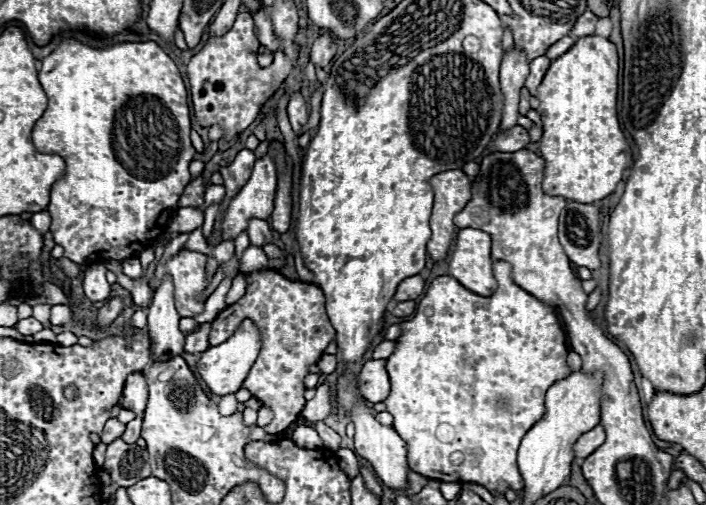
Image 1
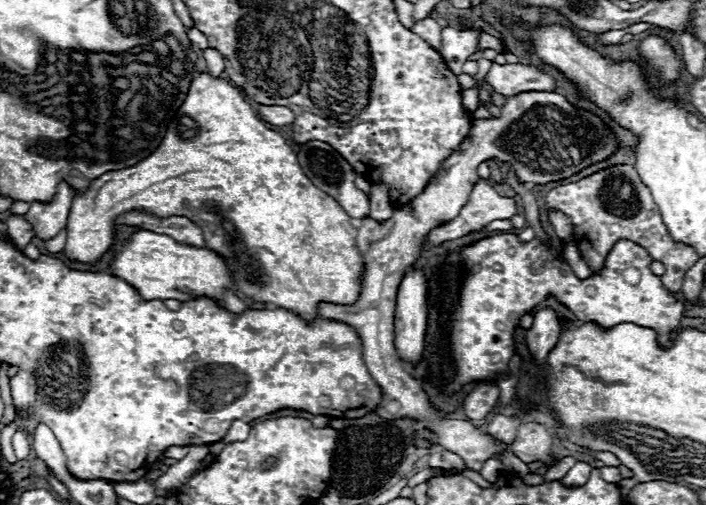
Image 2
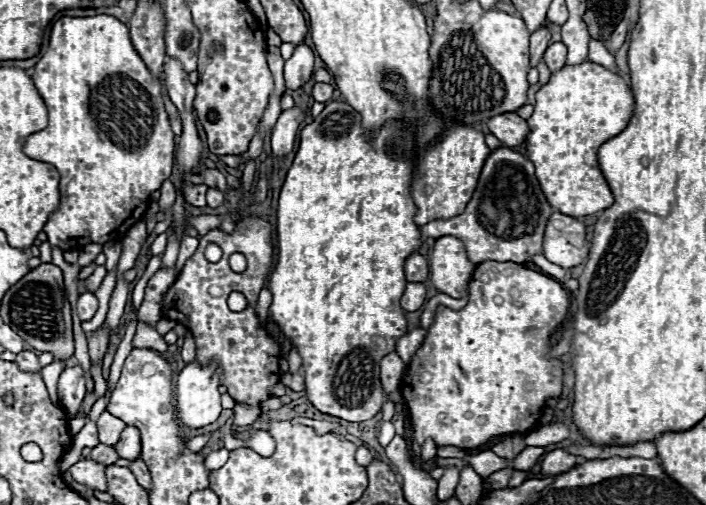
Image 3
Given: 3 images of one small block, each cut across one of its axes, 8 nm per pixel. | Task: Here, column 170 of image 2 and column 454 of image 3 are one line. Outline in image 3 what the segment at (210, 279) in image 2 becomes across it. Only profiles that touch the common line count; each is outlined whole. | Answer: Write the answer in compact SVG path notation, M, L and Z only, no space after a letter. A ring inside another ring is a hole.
M442 236L436 240L430 256L430 280L438 292L462 298L472 270L474 264L468 260L464 244L458 238Z

